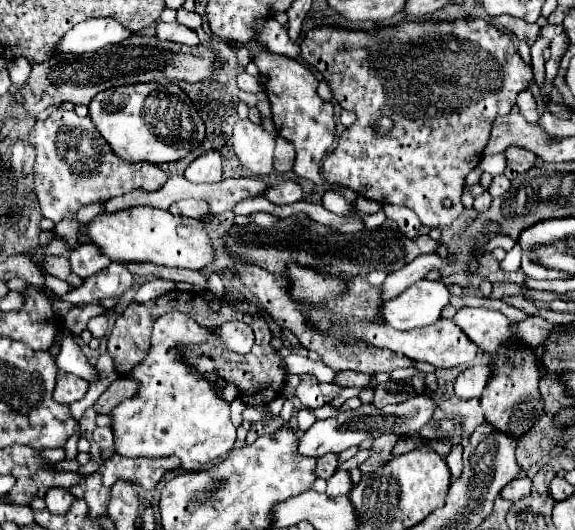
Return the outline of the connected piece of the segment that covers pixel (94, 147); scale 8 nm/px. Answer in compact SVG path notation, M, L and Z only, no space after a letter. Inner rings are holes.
M54 109L48 119L34 123L28 143L36 149L34 185L42 215L52 221L62 221L66 213L76 213L90 203L104 203L116 195L144 189L158 191L170 177L154 163L130 163L118 159L110 145L102 139L90 117L78 117L74 111ZM120 163L120 165L116 165Z

